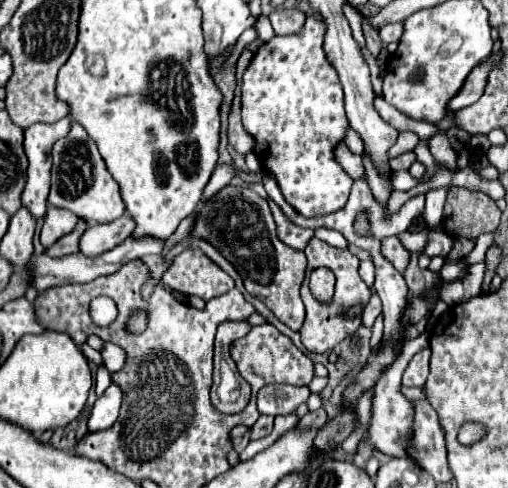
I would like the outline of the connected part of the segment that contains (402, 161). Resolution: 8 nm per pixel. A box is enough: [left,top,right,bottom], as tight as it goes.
[391,152,415,172]

